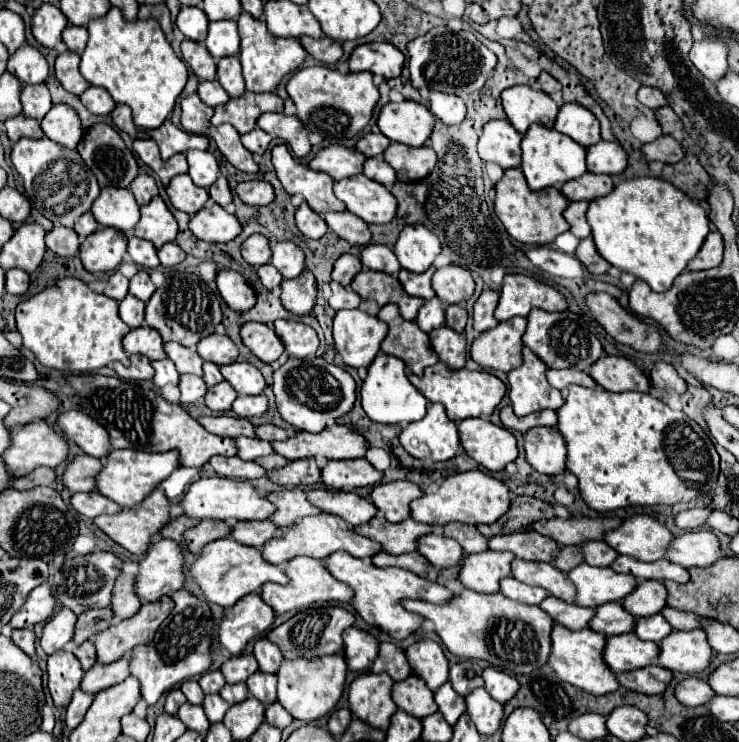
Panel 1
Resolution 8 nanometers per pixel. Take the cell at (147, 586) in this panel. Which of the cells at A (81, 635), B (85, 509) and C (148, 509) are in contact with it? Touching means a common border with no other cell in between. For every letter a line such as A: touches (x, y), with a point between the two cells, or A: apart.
A: apart
B: apart
C: touches (146, 549)

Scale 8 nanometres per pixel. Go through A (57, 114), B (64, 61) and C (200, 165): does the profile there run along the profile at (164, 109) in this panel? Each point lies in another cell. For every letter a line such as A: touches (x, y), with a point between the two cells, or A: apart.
A: apart
B: touches (80, 71)
C: apart

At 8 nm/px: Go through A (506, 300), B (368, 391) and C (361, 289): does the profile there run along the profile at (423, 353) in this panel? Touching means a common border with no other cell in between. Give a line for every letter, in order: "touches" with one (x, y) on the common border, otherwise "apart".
A: apart
B: touches (397, 357)
C: touches (388, 303)

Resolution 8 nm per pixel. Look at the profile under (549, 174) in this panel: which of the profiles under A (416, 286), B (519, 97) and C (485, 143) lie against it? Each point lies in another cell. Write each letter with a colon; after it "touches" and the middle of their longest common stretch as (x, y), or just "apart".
A: apart
B: touches (538, 124)
C: touches (521, 151)

